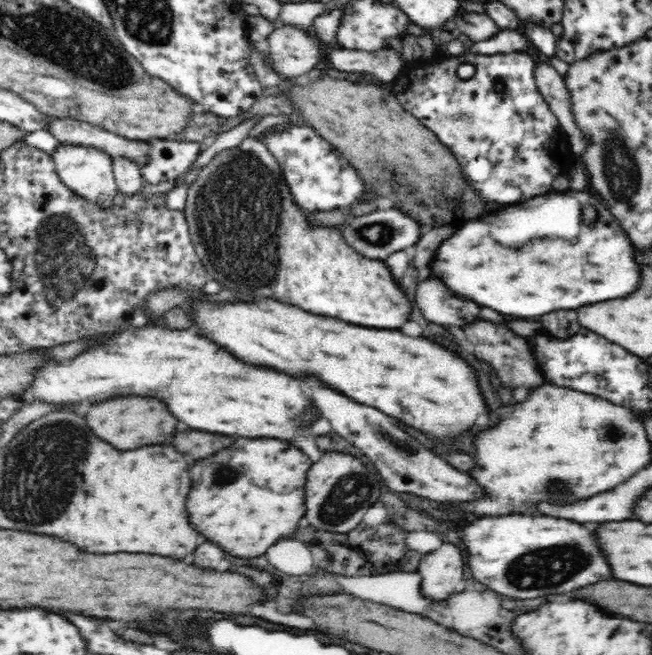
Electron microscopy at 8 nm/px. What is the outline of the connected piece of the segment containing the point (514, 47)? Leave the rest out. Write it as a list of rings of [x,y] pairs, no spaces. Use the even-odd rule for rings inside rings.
[[[503,29],[496,36],[488,38],[489,40],[482,40],[481,42],[476,42],[472,46],[465,48],[462,55],[472,53],[472,54],[508,54],[512,52],[522,52],[528,50],[531,41],[526,38],[526,35],[519,31],[510,31]]]

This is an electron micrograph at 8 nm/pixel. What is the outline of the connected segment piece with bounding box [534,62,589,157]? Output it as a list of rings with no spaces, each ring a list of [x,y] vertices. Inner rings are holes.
[[[547,62],[536,64],[534,79],[536,79],[538,90],[549,104],[551,112],[566,131],[570,150],[580,157],[589,144],[576,123],[572,103],[570,103],[570,91],[564,83],[564,77]]]

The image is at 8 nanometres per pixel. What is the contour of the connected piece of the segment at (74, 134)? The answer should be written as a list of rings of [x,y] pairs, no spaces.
[[[50,118],[49,130],[60,143],[92,147],[102,150],[112,160],[128,160],[144,168],[152,155],[140,150],[141,139],[124,138],[122,135],[97,127],[88,122],[70,118]]]

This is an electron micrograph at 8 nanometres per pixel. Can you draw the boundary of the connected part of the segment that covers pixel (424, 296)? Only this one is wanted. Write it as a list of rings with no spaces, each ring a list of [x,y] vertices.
[[[428,278],[418,284],[416,304],[420,306],[426,320],[440,326],[468,326],[480,320],[480,306],[474,302],[462,302],[462,298],[454,298],[438,278]]]

